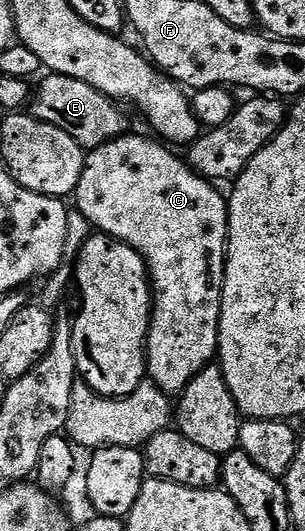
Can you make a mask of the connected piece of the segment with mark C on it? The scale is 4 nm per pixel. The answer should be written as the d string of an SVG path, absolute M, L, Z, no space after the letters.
M125 133L104 143L100 147L91 148L85 154L82 177L74 192L76 207L93 223L97 232L113 235L130 245L138 252L148 265L148 278L152 284L152 320L148 326L148 346L146 348L146 375L169 397L179 396L187 386L217 358L220 350L220 310L222 309L222 293L224 292L224 261L228 250L228 199L219 191L215 182L201 177L187 161L187 158L175 155L171 146L165 145L159 138L147 139L144 135Z

